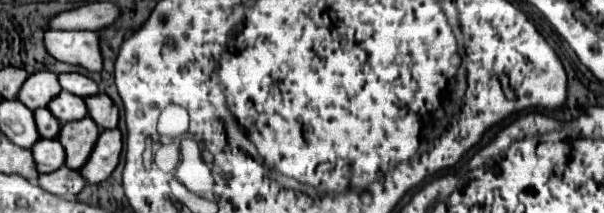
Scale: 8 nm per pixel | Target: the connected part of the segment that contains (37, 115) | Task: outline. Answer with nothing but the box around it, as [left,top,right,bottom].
[34,108,60,138]

